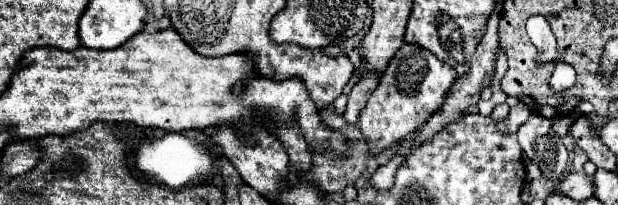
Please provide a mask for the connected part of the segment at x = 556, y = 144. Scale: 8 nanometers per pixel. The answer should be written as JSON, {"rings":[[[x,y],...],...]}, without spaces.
{"rings":[[[531,113],[529,119],[519,127],[517,135],[521,149],[531,161],[539,165],[543,175],[559,177],[559,173],[567,171],[569,153],[561,137],[553,131],[551,119],[539,113]]]}

